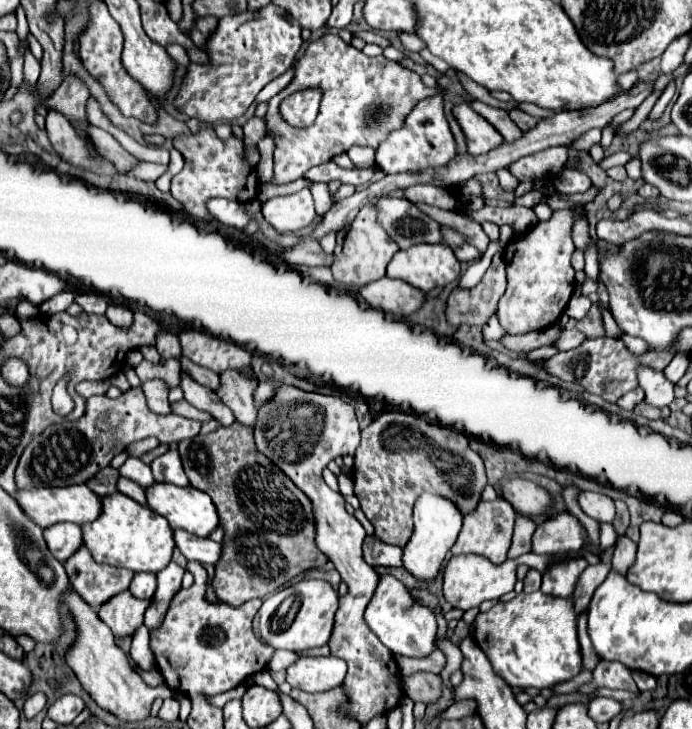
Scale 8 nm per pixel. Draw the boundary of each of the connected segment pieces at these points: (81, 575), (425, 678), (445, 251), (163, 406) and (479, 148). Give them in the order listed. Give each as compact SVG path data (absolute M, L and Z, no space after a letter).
M81 547L75 557L67 559L63 565L71 587L93 607L93 611L101 609L101 605L115 597L115 593L127 591L135 575L127 569L95 563L85 547Z
M413 673L403 677L403 689L413 701L431 703L441 693L441 681L435 673Z
M443 243L413 245L405 251L399 251L387 267L387 277L401 279L423 293L457 281L459 273L459 259Z
M152 379L141 385L149 409L157 414L171 413L168 400L169 389L161 379Z
M467 103L453 107L453 115L457 117L457 121L467 137L467 147L469 147L471 155L489 153L491 149L495 149L503 143L503 137L499 137L499 133L495 133L495 129L491 129L491 125L487 125L487 119L479 117L479 113L475 113Z

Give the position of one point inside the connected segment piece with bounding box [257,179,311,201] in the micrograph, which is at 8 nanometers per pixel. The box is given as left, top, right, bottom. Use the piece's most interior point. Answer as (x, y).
(267, 191)

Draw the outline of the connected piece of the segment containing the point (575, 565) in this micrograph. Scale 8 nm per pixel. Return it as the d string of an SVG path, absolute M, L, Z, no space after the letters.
M567 511L555 515L551 519L545 519L545 521L541 521L537 525L537 531L533 535L533 547L531 547L531 551L537 553L537 555L549 555L549 557L553 557L553 563L543 573L543 585L541 585L543 593L557 595L557 597L571 597L573 595L577 577L589 565L585 559L573 557L573 553L577 553L581 549L585 537L587 537L587 533L585 533L583 525L577 521L577 517L573 517Z

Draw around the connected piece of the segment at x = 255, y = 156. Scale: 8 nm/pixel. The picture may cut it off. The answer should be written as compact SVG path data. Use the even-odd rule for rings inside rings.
M252 117L243 126L243 138L246 148L246 160L250 165L255 166L260 160L260 154L257 149L257 143L266 135L265 117Z

